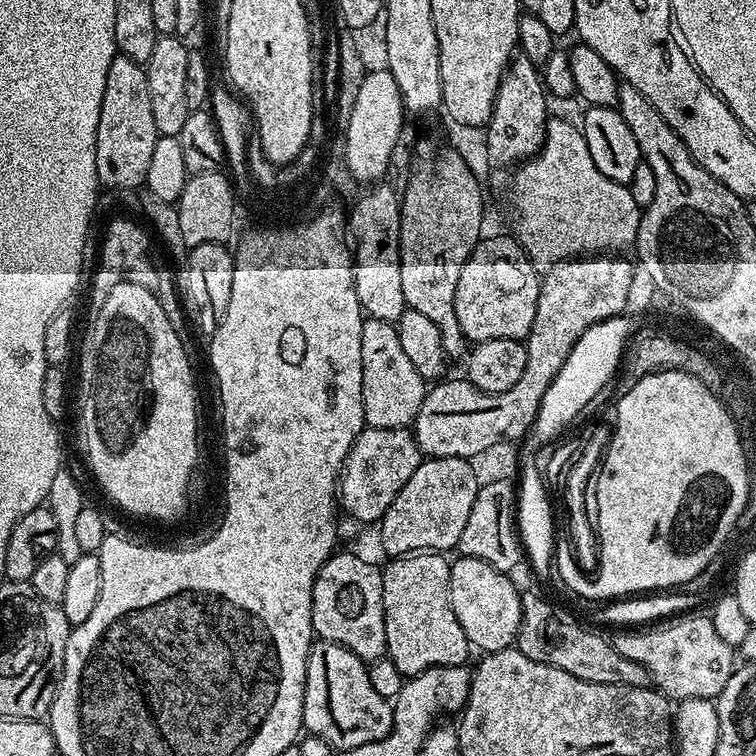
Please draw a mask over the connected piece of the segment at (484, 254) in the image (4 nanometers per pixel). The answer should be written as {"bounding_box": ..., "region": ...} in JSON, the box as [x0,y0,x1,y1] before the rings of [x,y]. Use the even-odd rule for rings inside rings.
{"bounding_box":[454,236,542,341],"region":[[[508,236],[481,239],[466,266],[462,266],[458,290],[454,290],[454,314],[458,314],[458,326],[462,326],[465,341],[490,338],[523,341],[530,334],[530,326],[534,326],[542,276],[520,241]]]}

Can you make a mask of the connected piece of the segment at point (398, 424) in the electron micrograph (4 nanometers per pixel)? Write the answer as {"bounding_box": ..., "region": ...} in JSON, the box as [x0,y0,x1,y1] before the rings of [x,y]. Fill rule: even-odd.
{"bounding_box":[362,319,426,428],"region":[[[365,319],[362,326],[362,402],[364,403],[364,422],[370,428],[407,428],[415,425],[418,410],[422,410],[422,402],[424,401],[424,393],[426,391],[426,381],[422,378],[422,374],[418,374],[418,370],[414,370],[414,365],[410,363],[410,358],[402,351],[402,342],[398,342],[398,334],[396,333],[395,324],[387,324],[381,320]]]}

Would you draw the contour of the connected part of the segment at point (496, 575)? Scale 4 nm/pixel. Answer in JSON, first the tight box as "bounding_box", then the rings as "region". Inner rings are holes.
{"bounding_box":[450,556,522,653],"region":[[[460,556],[451,561],[450,602],[469,645],[481,653],[497,652],[515,645],[522,618],[521,589],[512,585],[512,576],[498,571],[478,558]]]}

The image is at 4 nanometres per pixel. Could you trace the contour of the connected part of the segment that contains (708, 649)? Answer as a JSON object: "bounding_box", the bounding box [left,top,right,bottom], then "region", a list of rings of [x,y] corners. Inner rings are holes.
{"bounding_box":[610,610,738,702],"region":[[[693,610],[651,626],[632,626],[627,630],[613,631],[610,639],[614,650],[618,650],[622,658],[642,664],[651,683],[669,700],[679,702],[700,698],[715,701],[736,671],[738,656],[733,645],[722,642],[718,630],[714,630],[711,615],[704,613],[703,616],[701,612]]]}

